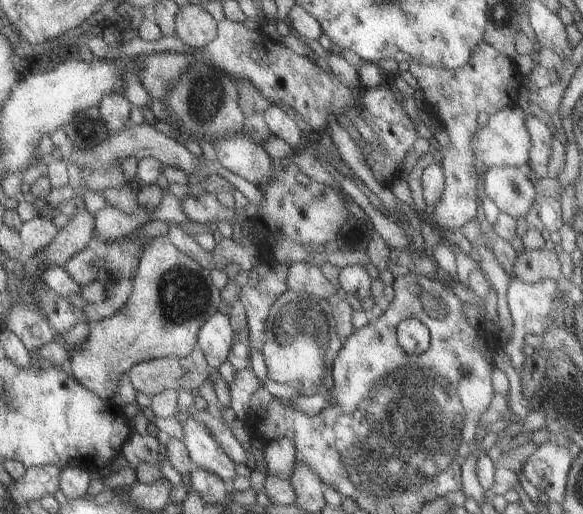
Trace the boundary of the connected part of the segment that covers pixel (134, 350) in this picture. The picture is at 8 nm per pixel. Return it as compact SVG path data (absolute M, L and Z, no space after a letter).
M166 236L152 237L147 241L136 272L131 278L131 284L131 294L119 311L100 322L88 323L86 341L68 356L72 378L80 382L82 388L86 388L102 400L108 400L113 396L120 376L124 376L132 365L165 356L188 356L196 346L196 335L200 325L218 310L221 303L220 291L212 284L208 270L196 264L184 252L176 250Z

